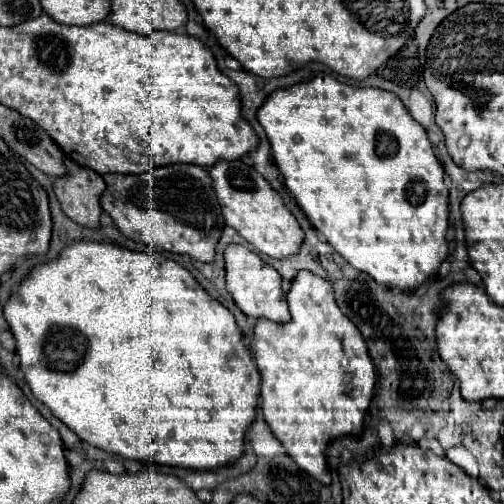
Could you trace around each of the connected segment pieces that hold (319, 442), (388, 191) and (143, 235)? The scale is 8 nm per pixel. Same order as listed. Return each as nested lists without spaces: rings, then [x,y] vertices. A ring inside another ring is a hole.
[[[300,270],[292,280],[290,290],[286,292],[286,302],[292,318],[284,324],[272,322],[268,318],[258,318],[254,326],[254,340],[250,344],[256,366],[262,376],[262,386],[260,386],[262,414],[272,434],[286,448],[288,456],[312,478],[316,478],[322,484],[330,484],[330,474],[326,470],[326,460],[324,460],[324,448],[328,440],[334,436],[350,432],[360,434],[376,386],[376,368],[368,356],[366,342],[360,330],[338,308],[328,280],[310,274],[306,270]],[[346,372],[352,374],[350,384],[344,384]]]
[[[318,72],[310,76],[308,80],[302,80],[294,86],[288,88],[278,88],[266,102],[258,108],[258,122],[262,124],[268,142],[272,146],[272,158],[274,164],[278,166],[280,174],[284,176],[284,186],[292,192],[296,198],[298,206],[304,210],[316,232],[342,256],[346,262],[360,272],[370,274],[378,284],[408,290],[408,288],[418,288],[424,284],[424,280],[430,274],[436,274],[440,264],[448,256],[448,244],[446,244],[446,232],[448,232],[448,188],[444,184],[444,170],[438,162],[438,158],[432,154],[432,144],[426,136],[426,130],[408,114],[400,98],[388,90],[380,88],[358,88],[358,86],[348,86],[338,82],[334,76]]]
[[[170,164],[144,174],[104,174],[104,182],[106,190],[100,206],[124,236],[136,242],[152,242],[166,252],[190,254],[202,262],[214,260],[224,218],[212,190],[212,180],[202,166]]]

